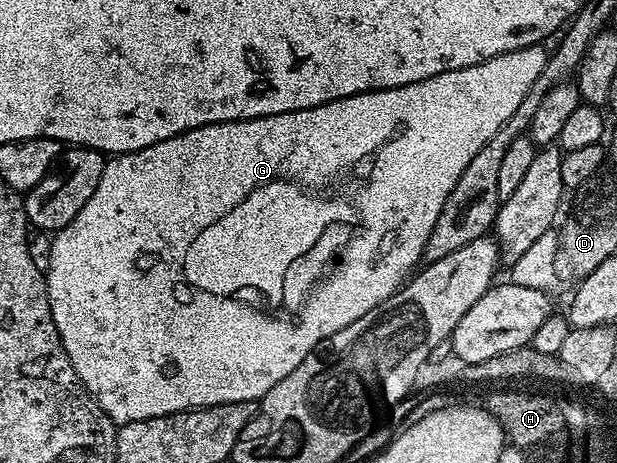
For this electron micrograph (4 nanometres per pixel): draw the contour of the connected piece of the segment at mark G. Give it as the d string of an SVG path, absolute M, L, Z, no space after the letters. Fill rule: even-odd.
M542 46L522 47L489 57L489 61L441 73L404 87L366 91L293 113L205 125L189 129L177 137L157 141L157 145L108 158L103 164L101 181L97 181L97 189L93 189L93 197L85 201L81 213L77 213L69 225L54 232L45 272L53 325L57 325L61 345L84 389L116 425L165 417L179 411L221 406L227 402L256 402L265 398L269 389L273 389L277 381L285 381L285 377L289 377L289 373L305 361L314 347L345 329L345 325L353 325L357 317L365 317L369 309L377 309L377 305L407 282L420 266L427 247L423 235L417 233L433 233L433 225L437 225L437 217L441 217L441 209L449 193L453 193L457 177L461 177L461 173L465 173L465 165L477 157L477 149L481 149L481 145L485 145L485 141L489 141L489 137L493 137L493 133L497 133L497 129L501 129L501 125L517 113L517 105L525 101L525 93L533 89L533 81L541 77L547 56ZM391 213L415 219L413 231L409 235L383 235L383 225L389 221ZM270 271L275 271L275 315L222 295L222 291L259 291L263 287L263 278Z

